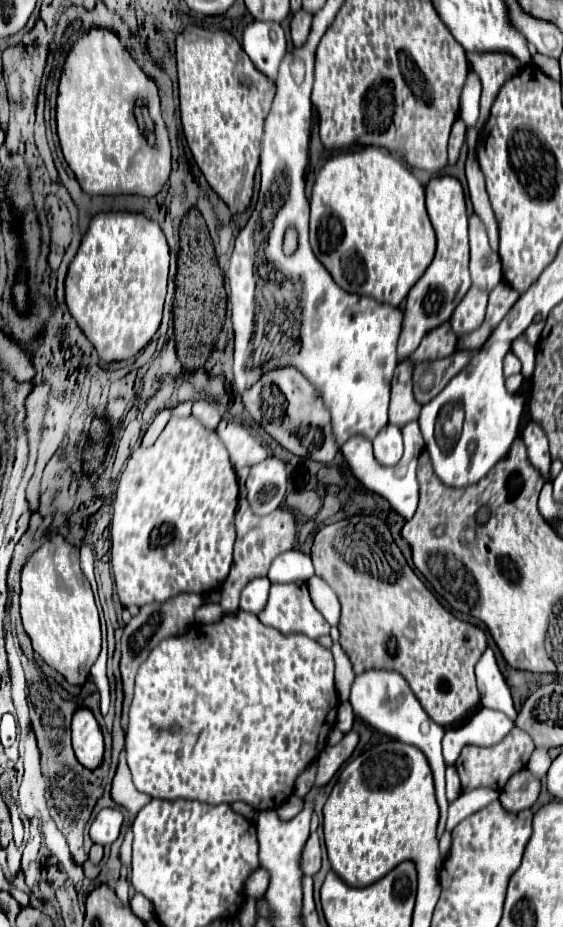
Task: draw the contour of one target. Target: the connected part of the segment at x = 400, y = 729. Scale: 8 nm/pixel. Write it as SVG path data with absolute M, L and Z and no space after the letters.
M370 669L370 671L364 671L362 675L356 675L356 679L352 683L352 691L350 691L350 705L354 709L354 715L364 719L374 729L378 729L378 731L382 731L382 733L386 733L386 735L390 735L390 737L394 737L394 739L398 739L402 743L414 745L426 755L426 759L428 759L428 763L432 767L432 773L434 773L436 799L438 799L438 807L440 807L440 823L438 823L438 837L440 837L444 833L446 809L448 809L448 801L446 801L446 795L444 795L444 769L446 769L446 763L442 759L442 747L440 747L444 729L426 715L426 711L422 709L422 705L414 697L410 685L406 683L406 679L396 671Z

